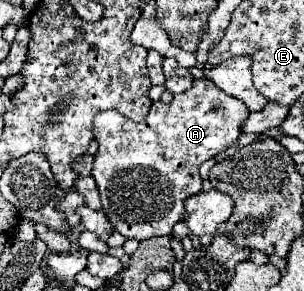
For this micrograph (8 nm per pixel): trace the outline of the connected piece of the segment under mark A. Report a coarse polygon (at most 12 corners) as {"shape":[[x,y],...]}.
{"shape":[[195,80],[143,122],[95,116],[91,176],[125,238],[169,236],[249,108]]}

